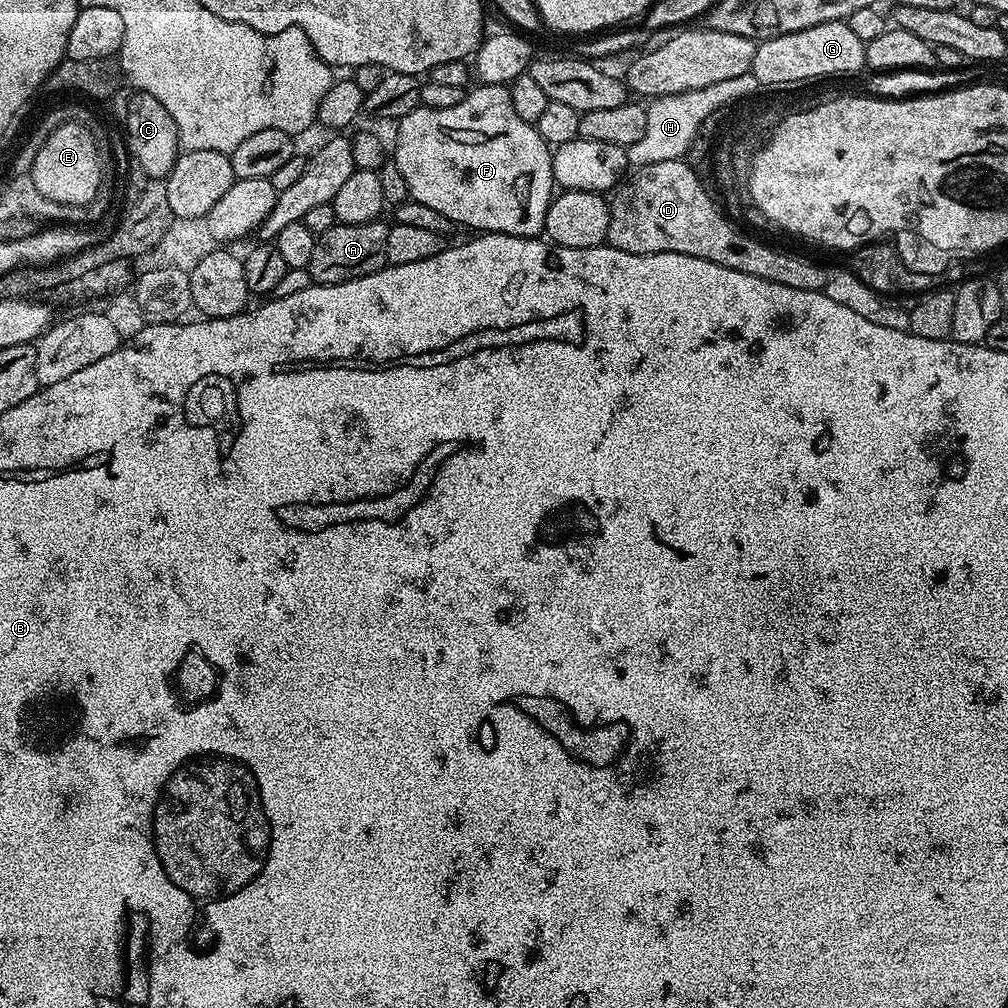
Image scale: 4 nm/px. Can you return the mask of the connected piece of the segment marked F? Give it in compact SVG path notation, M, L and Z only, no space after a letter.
M480 84L456 106L446 109L419 106L400 118L395 128L394 163L402 178L406 178L411 199L438 210L438 214L446 214L453 225L476 228L472 230L480 234L536 238L543 233L546 210L554 195L553 149L540 137L535 124L518 118L509 85Z

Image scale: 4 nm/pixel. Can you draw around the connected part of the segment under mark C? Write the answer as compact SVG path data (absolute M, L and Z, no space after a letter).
M124 86L112 97L110 107L116 111L116 120L124 131L124 144L128 147L133 162L148 175L148 178L167 177L182 149L178 138L178 126L174 126L174 118L170 118L166 106L162 106L162 102L158 102L158 98L153 98L151 94Z

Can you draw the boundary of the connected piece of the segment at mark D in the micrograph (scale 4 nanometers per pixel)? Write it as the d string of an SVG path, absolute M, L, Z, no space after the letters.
M684 158L636 168L615 189L616 197L611 197L607 243L618 250L643 256L655 252L690 254L742 274L754 274L754 278L766 278L766 282L794 286L794 290L819 292L823 289L826 272L814 261L795 256L792 252L783 252L780 248L771 248L747 236L742 229L735 228L727 220L729 217L722 211L721 205L712 201L711 194L704 189L696 172L699 171Z

